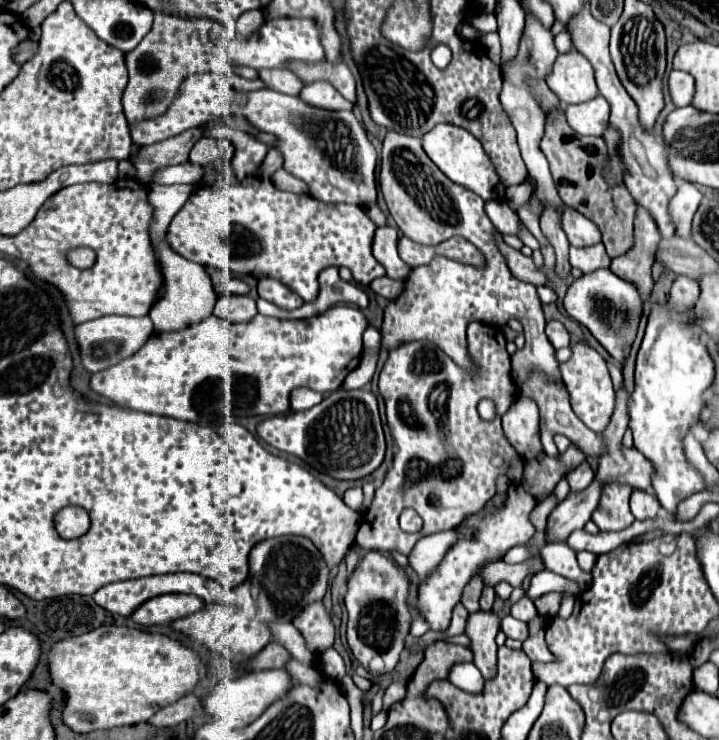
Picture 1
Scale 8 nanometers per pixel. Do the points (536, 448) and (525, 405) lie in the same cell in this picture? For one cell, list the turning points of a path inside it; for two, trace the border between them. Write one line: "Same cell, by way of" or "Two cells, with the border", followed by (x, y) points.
Same cell, by way of (529, 432)

